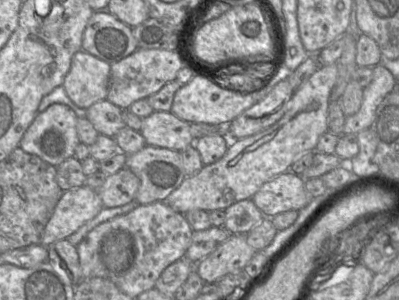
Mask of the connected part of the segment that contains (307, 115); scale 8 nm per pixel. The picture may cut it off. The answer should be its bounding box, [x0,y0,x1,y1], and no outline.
[163,64,336,214]

